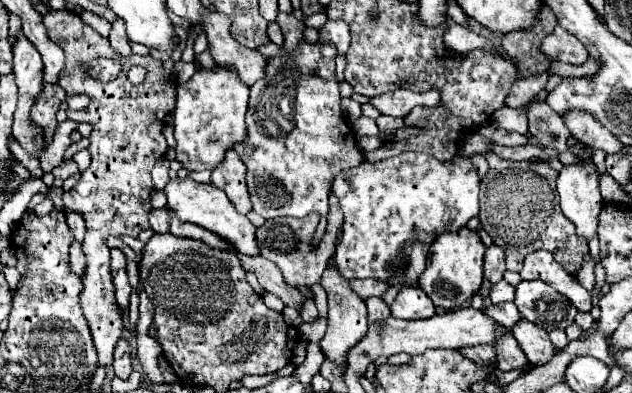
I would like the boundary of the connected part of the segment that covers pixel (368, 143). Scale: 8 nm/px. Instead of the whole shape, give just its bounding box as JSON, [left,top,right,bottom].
[358,136,382,152]

